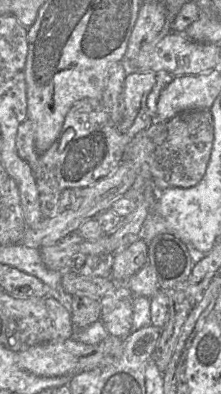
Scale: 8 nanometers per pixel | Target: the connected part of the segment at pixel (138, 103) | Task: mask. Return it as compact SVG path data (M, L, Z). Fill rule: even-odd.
M129 71L124 82L124 113L118 124L112 122L102 100L76 102L65 117L59 138L43 154L36 152L31 120L26 119L20 124L16 136L17 153L31 167L44 218L56 215L63 190L89 187L118 168L126 146L139 132L154 124L148 112L147 98L155 84L155 72Z

